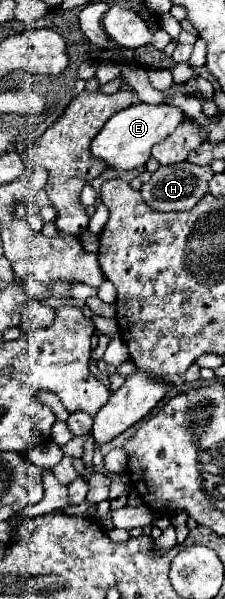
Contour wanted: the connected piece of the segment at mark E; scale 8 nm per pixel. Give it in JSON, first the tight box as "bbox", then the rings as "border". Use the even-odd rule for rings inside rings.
{"bbox":[90,105,184,171],"border":[[[130,105],[106,121],[102,131],[90,143],[90,153],[92,157],[102,159],[110,169],[116,171],[132,171],[144,167],[144,163],[150,159],[152,145],[166,139],[182,123],[182,119],[184,111],[174,105]]]}

